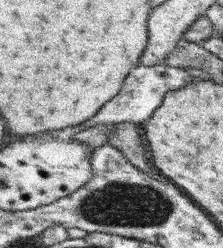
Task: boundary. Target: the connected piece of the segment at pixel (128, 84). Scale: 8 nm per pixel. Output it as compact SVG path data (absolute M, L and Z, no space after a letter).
M167 65L138 66L138 69L131 70L125 77L120 93L111 101L106 102L97 116L89 118L80 125L70 126L72 132L80 132L89 126L97 124L118 124L121 122L131 122L135 125L141 125L151 114L160 106L166 92L172 92L177 88L182 88L186 83L194 82L195 78L189 76L180 67L170 67Z

